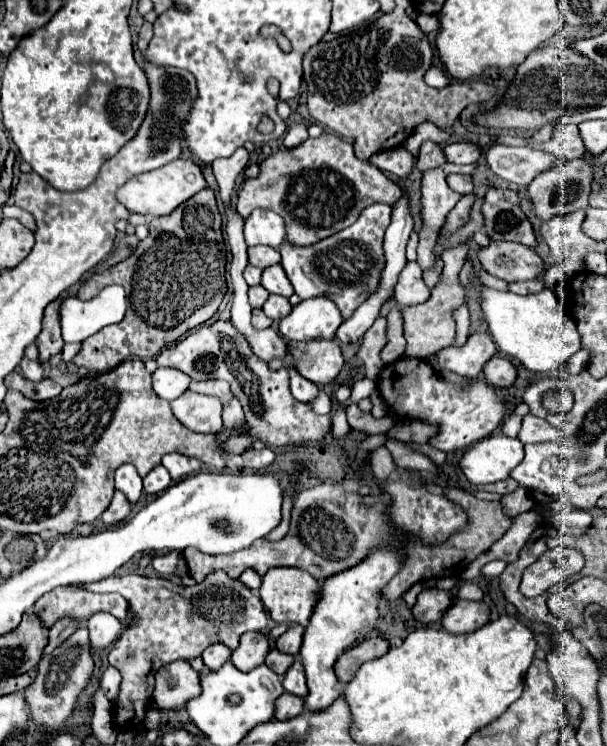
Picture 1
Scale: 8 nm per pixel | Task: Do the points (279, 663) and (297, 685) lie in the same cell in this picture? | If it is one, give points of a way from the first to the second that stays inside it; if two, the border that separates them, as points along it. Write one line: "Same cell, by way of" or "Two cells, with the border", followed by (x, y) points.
Two cells, with the border (282, 678), (286, 675), (286, 672), (288, 671), (288, 668), (292, 665), (292, 662), (294, 662), (294, 657)

